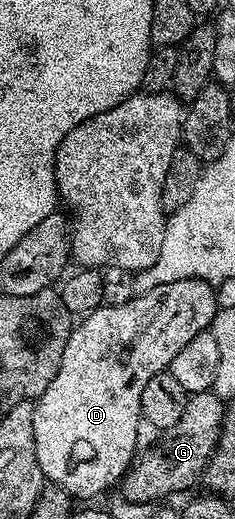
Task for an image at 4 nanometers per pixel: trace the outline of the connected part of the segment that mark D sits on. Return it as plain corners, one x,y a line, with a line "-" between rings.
175,279
166,285
156,285
150,289
138,292
136,297
132,297
127,303
118,305
102,304
100,309
94,313
86,313
74,324
73,331
67,339
67,347
63,347
63,363
59,363
59,371
55,379
51,379
51,387
43,391
43,395
37,398
33,410
35,419
35,455
39,459
39,467
43,471
46,482
63,487
74,499
80,497
97,497
104,489
109,489
118,484
129,471
129,466
134,464
135,454
138,452
137,432
139,423
143,420
141,415
141,400
143,399
143,387
147,387
147,379
156,373
164,373
169,365
195,339
195,335
206,332
213,324
213,317
218,311
216,301
217,290
212,284
203,279

